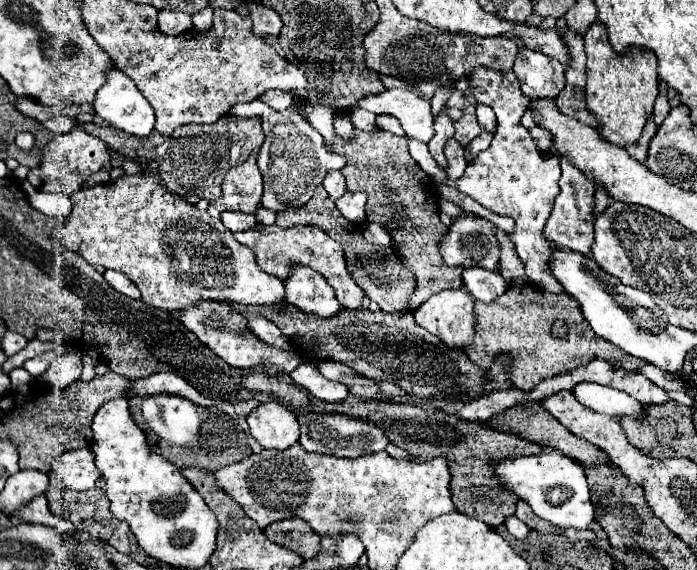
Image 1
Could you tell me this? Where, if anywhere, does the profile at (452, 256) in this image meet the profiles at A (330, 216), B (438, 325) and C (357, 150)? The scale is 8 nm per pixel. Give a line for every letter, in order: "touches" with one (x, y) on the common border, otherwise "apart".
A: apart
B: apart
C: touches (443, 256)

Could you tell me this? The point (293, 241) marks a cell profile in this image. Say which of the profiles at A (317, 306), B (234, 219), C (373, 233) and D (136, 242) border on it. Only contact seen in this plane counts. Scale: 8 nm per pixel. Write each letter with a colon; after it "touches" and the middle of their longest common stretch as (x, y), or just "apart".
A: touches (322, 276)
B: touches (246, 229)
C: apart
D: touches (255, 258)

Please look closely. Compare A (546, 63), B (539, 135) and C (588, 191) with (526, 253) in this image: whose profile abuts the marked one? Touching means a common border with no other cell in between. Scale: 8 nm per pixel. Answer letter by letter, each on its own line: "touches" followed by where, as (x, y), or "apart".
A: touches (519, 84)
B: touches (536, 144)
C: touches (552, 207)

